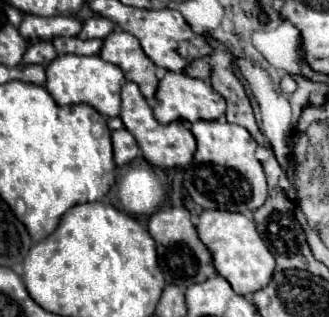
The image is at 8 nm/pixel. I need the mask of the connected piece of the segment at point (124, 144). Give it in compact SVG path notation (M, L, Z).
M126 128L112 132L112 146L114 146L114 162L118 166L132 162L140 152L134 136Z

